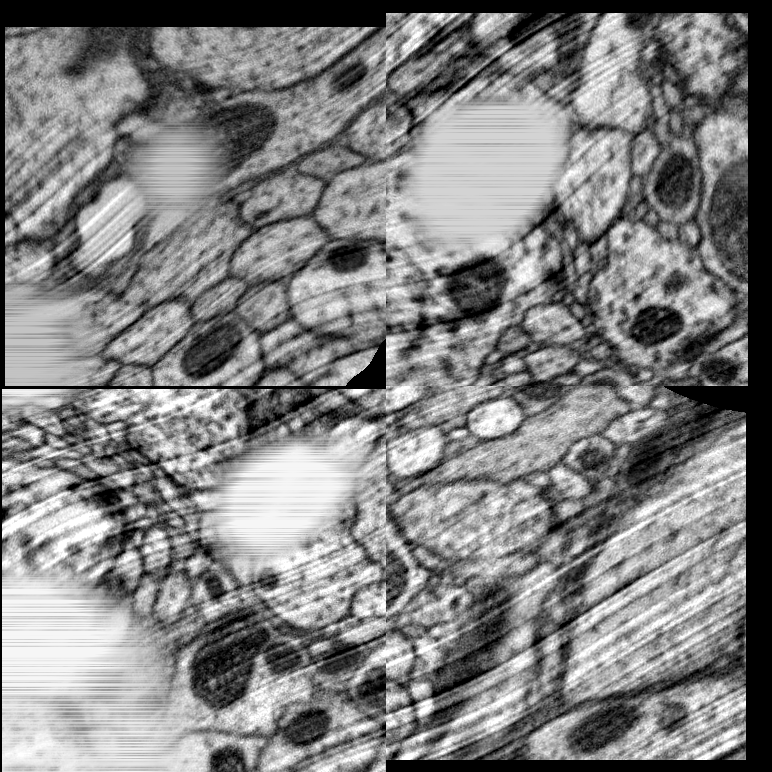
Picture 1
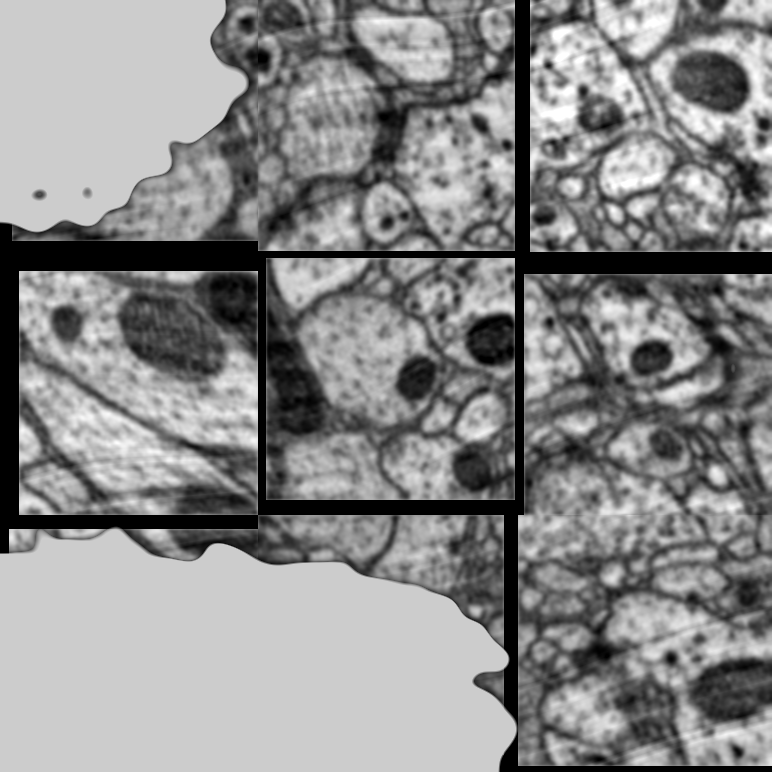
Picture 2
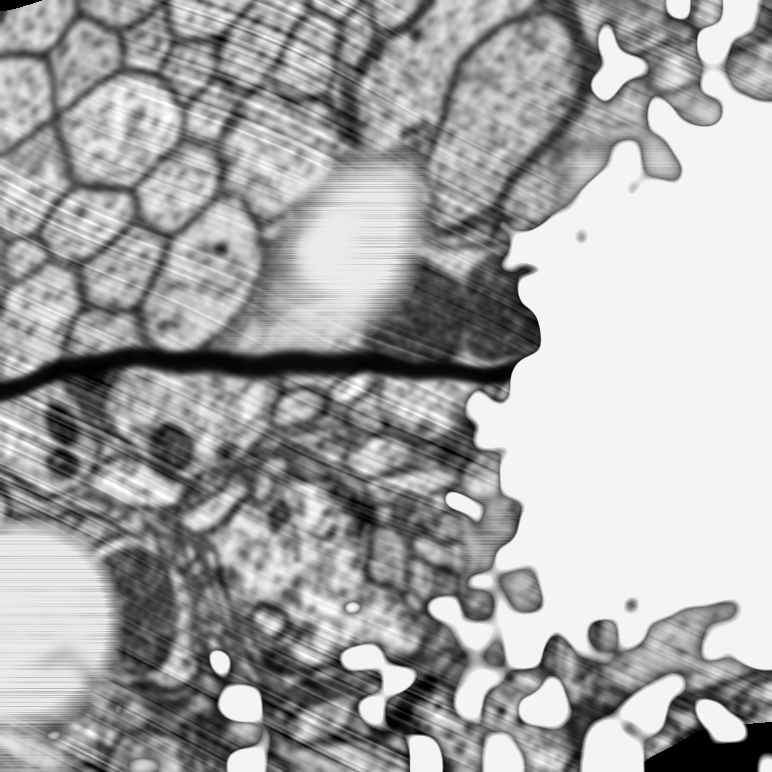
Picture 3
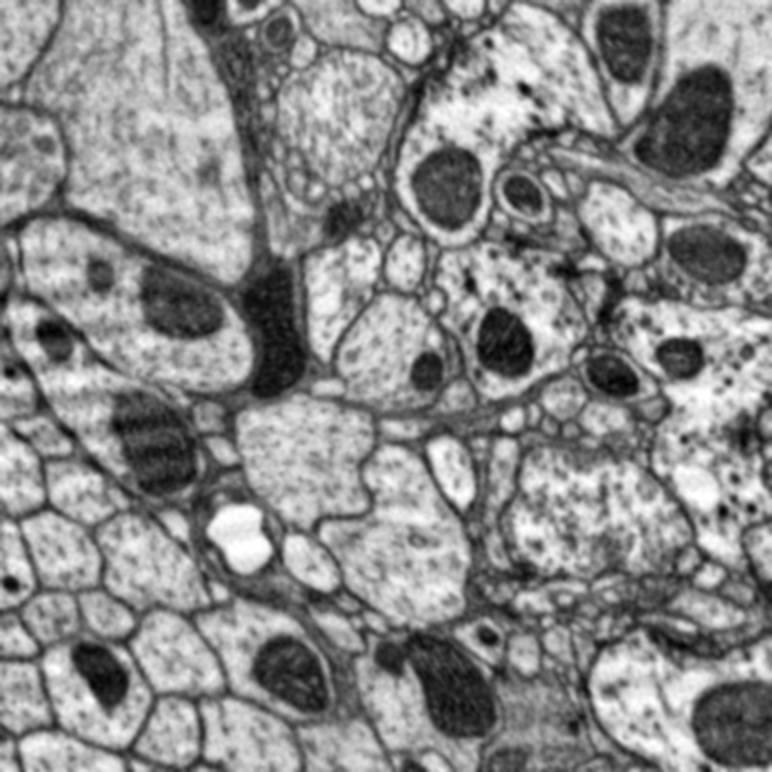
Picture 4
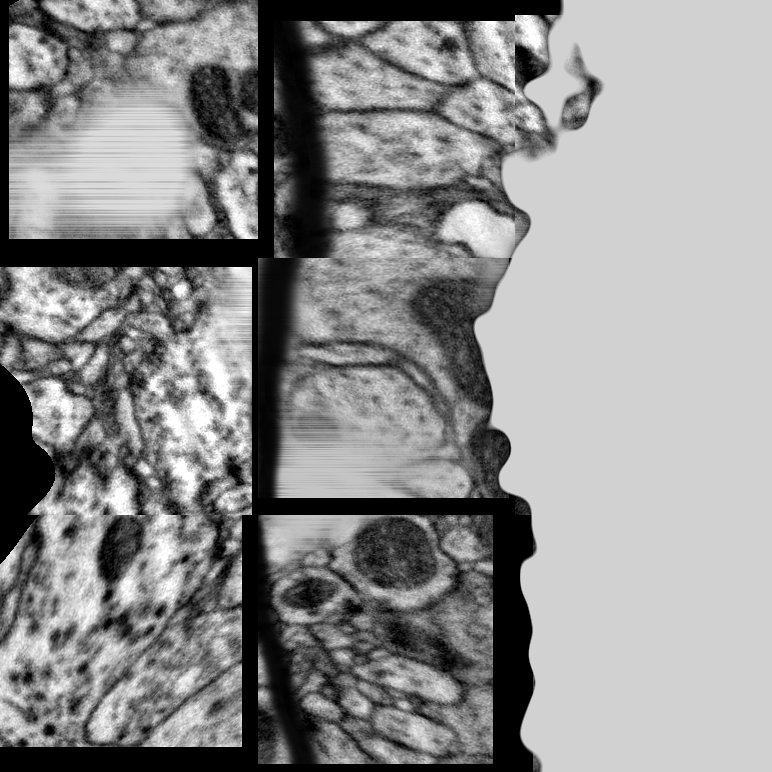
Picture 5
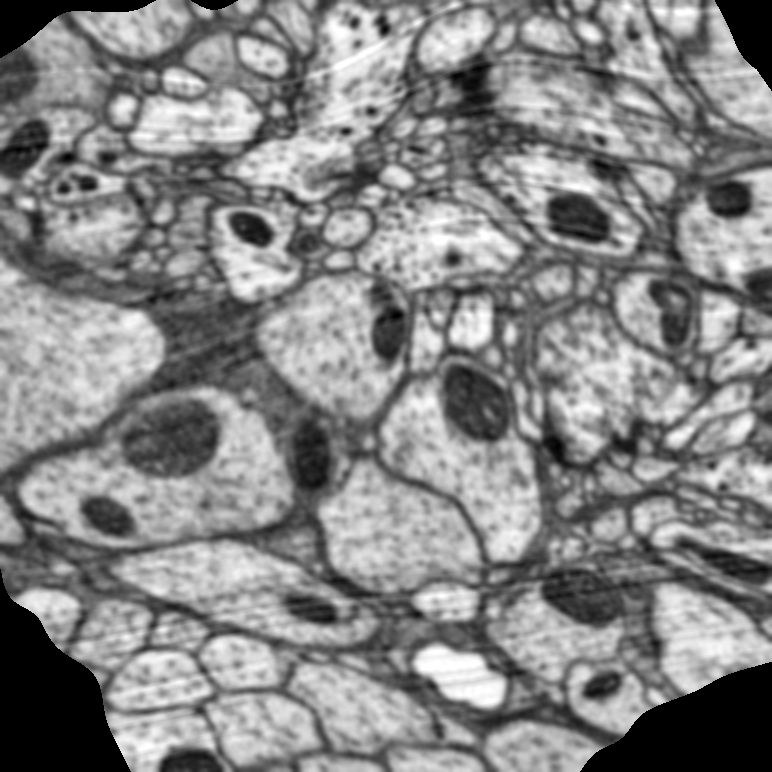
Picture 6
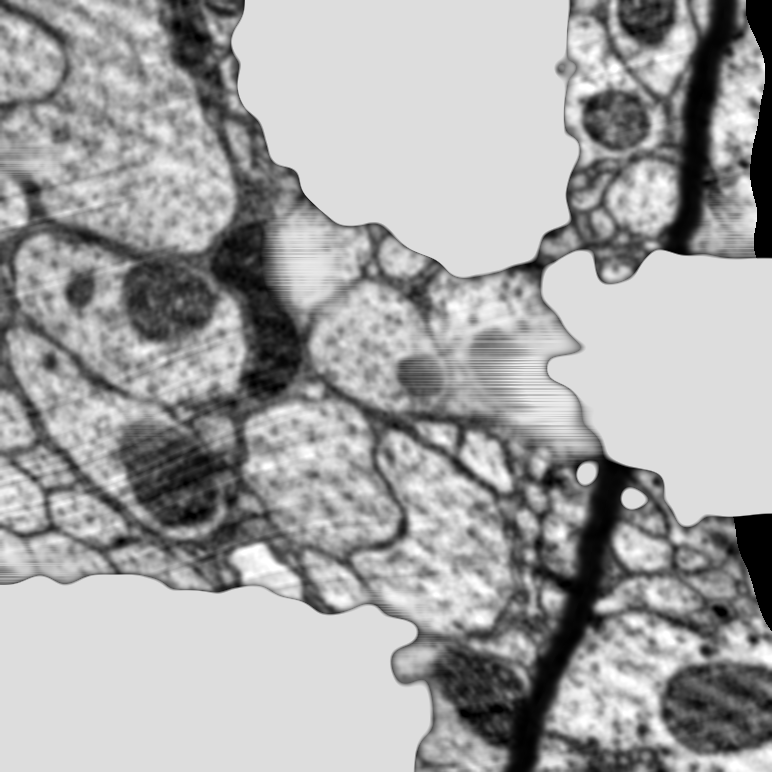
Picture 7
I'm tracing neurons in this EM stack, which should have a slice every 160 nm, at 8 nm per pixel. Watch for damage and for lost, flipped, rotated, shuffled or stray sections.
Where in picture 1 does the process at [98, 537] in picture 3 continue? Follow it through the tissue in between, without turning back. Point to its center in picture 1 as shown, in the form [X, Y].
[175, 589]

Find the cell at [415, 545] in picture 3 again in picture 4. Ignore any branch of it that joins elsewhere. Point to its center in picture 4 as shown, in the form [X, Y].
[608, 372]

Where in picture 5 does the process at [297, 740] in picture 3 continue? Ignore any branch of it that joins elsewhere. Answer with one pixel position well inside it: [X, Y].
[41, 406]

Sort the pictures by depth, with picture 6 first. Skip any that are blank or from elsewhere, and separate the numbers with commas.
6, 2, 7, 4, 1, 5, 3

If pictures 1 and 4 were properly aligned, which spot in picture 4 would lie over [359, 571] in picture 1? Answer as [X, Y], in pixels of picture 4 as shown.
[336, 534]

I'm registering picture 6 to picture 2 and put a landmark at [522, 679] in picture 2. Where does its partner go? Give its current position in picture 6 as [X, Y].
[640, 557]

